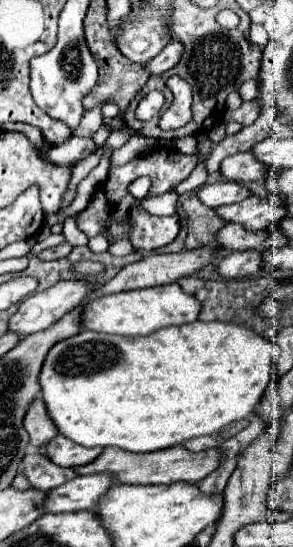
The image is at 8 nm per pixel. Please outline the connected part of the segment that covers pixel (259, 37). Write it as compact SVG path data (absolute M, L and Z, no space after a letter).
M251 25L251 41L253 41L253 43L259 47L259 49L267 47L269 37L267 37L265 27L261 27L261 25Z

